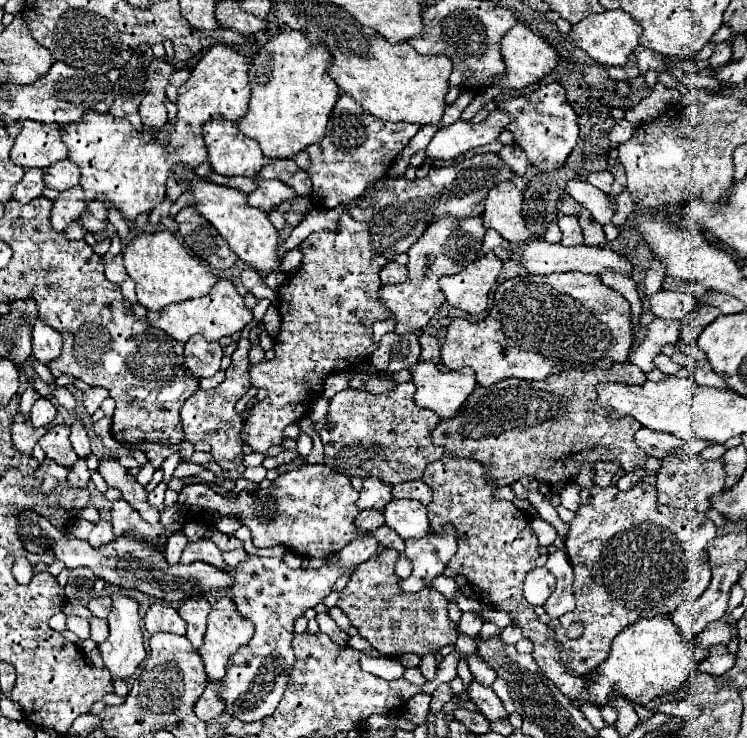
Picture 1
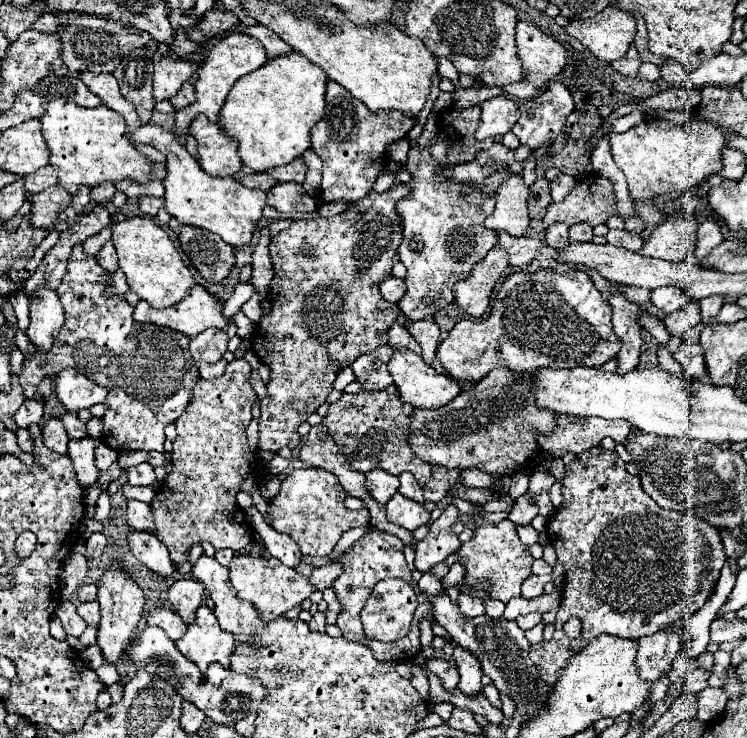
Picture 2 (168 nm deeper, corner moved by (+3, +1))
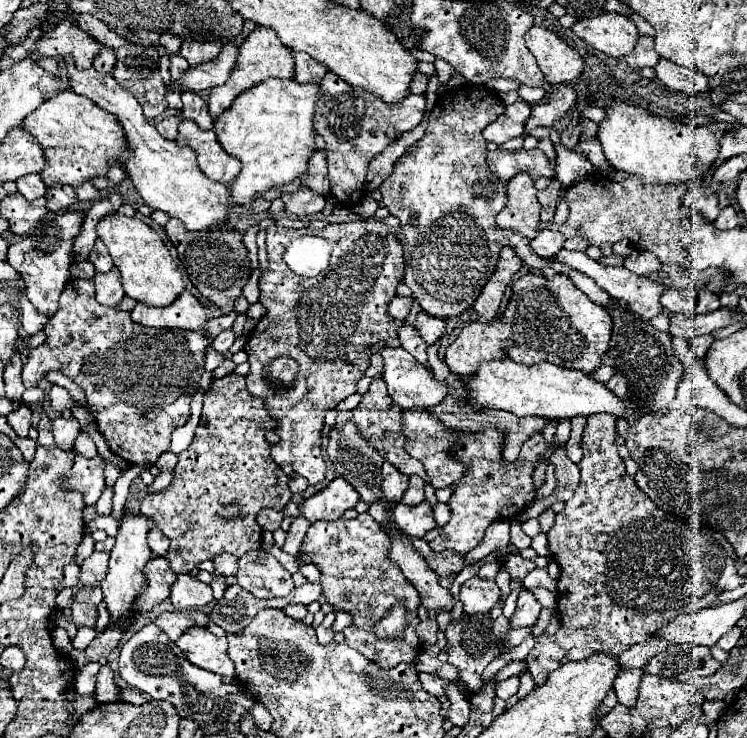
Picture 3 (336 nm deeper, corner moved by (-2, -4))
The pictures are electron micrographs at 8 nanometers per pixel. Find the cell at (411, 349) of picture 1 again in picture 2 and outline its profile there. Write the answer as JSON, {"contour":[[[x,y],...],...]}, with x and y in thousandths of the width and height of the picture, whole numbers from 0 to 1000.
{"contour":[[[526,439],[526,442],[521,444],[521,469],[523,469],[526,474],[539,474],[539,472],[545,472],[545,474],[550,474],[550,477],[564,480],[564,469],[558,466],[558,461],[553,461],[553,455],[550,455],[550,453],[545,450],[545,444],[537,442],[537,439]]]}

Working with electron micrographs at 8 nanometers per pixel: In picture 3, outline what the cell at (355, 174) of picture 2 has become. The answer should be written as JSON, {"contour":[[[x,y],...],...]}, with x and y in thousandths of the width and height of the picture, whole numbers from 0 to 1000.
{"contour":[[[436,99],[431,112],[431,129],[423,140],[420,175],[436,191],[436,218],[444,264],[461,278],[477,278],[485,272],[490,256],[490,226],[519,194],[533,188],[541,178],[554,175],[570,148],[570,129],[546,126],[538,137],[517,142],[506,129],[487,123],[485,118],[471,118],[458,110],[450,99]]]}

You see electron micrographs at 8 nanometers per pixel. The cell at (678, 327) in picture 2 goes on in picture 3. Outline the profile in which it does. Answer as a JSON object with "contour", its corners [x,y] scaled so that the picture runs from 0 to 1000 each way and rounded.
{"contour":[[[940,392],[940,394],[934,397],[934,416],[932,416],[932,421],[934,421],[934,424],[953,424],[953,421],[959,421],[959,419],[964,419],[961,397],[953,397],[953,394],[948,394],[948,392]]]}

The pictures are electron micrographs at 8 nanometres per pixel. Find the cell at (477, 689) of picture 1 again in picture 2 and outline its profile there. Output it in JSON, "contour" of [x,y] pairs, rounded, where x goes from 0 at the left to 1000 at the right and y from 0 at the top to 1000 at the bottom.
{"contour":[[[609,878],[606,883],[606,897],[612,900],[612,908],[614,908],[614,935],[622,940],[622,943],[639,943],[644,935],[647,935],[647,927],[644,927],[644,916],[647,916],[647,908],[644,908],[644,900],[639,892],[633,892],[628,883],[622,883],[620,878]]]}

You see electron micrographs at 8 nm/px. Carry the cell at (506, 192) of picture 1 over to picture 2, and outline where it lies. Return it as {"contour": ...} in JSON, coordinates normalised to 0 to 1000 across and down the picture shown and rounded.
{"contour":[[[681,238],[676,249],[668,249],[663,260],[663,285],[649,298],[649,309],[676,312],[684,320],[700,320],[708,306],[705,290],[708,255],[700,249],[697,238]]]}

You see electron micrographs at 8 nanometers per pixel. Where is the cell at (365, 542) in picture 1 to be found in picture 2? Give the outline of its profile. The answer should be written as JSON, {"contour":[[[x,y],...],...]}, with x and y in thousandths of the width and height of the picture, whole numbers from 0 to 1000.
{"contour":[[[438,764],[438,767],[422,770],[422,775],[414,780],[414,786],[419,786],[424,799],[435,799],[456,780],[456,772],[459,772],[456,764]]]}

